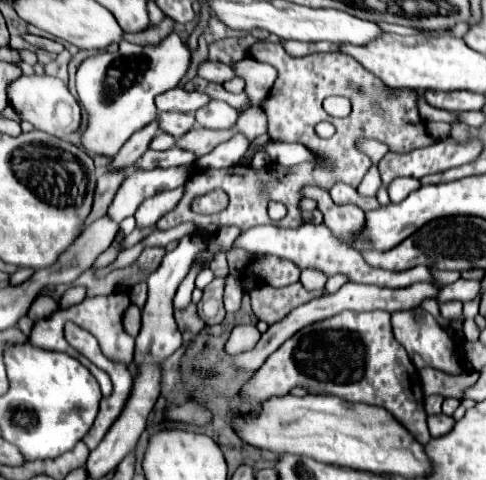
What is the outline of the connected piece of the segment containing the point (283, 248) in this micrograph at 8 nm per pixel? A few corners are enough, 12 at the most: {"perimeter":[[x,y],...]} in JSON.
{"perimeter":[[257,225],[235,249],[283,257],[299,269],[401,289],[441,283],[421,265],[399,273],[369,267],[321,225]]}

